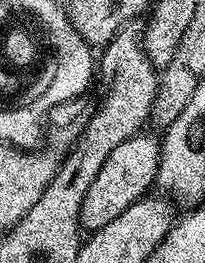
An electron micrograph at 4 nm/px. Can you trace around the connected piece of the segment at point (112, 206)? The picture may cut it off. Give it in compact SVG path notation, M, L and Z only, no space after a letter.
M141 131L136 136L126 139L102 163L102 171L94 175L90 191L85 195L80 208L80 223L85 230L93 231L106 226L112 219L117 219L122 211L145 196L156 182L156 172L160 166L160 141L152 138L148 131Z

